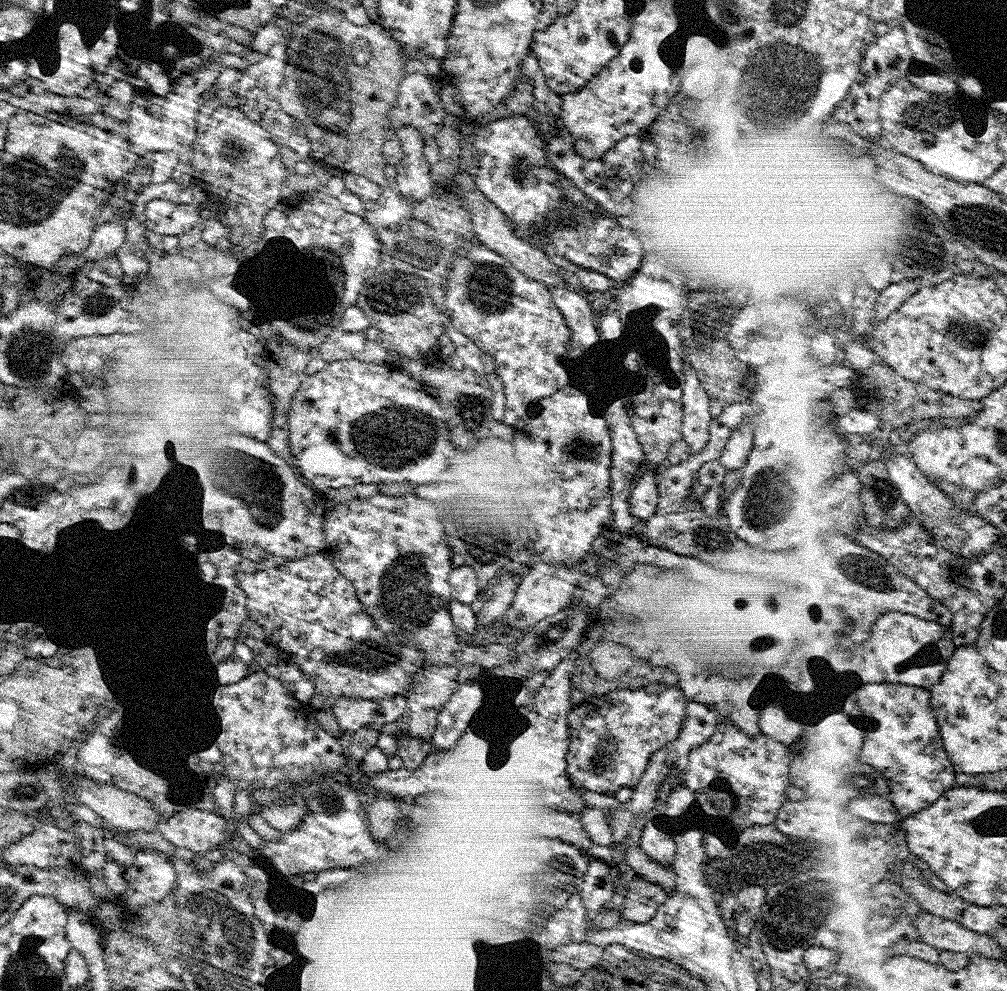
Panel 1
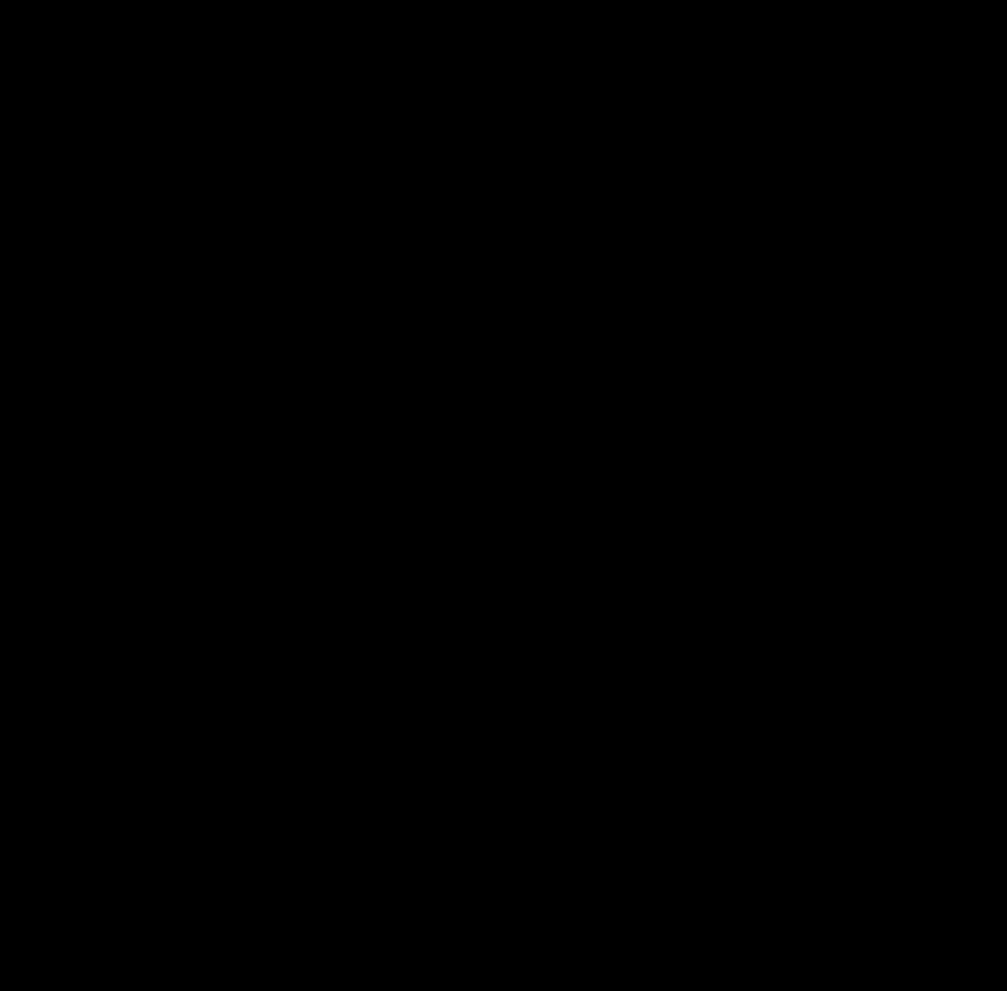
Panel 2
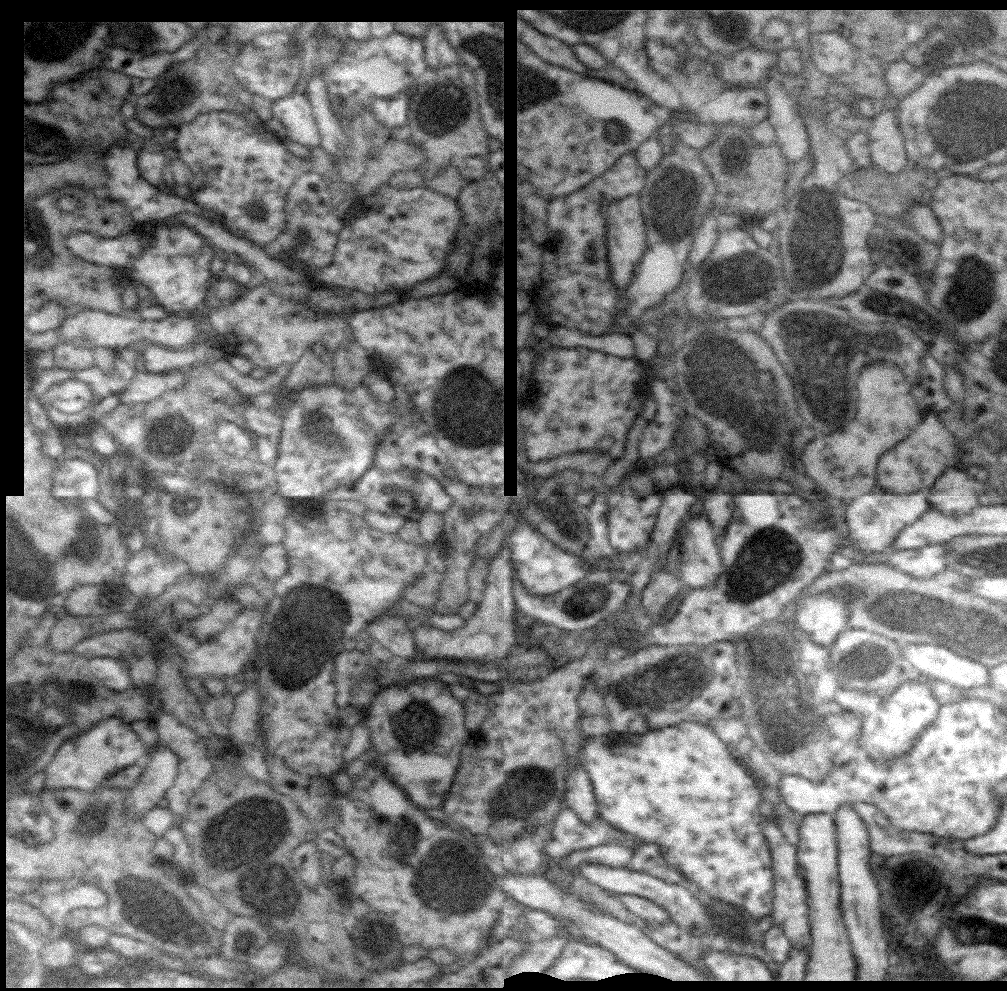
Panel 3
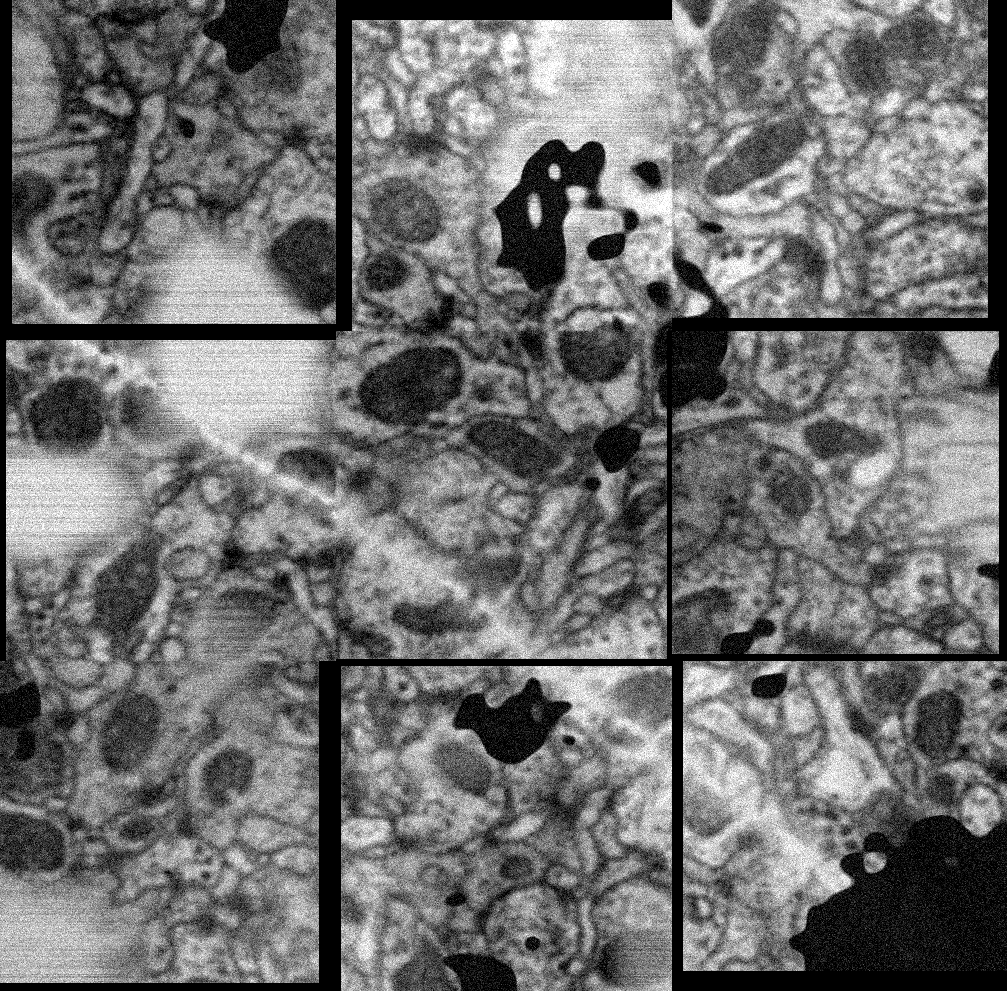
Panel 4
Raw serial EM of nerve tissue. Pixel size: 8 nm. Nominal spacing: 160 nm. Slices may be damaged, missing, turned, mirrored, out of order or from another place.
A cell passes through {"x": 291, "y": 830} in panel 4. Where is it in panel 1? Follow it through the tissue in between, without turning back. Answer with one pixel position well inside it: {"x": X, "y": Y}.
{"x": 124, "y": 811}

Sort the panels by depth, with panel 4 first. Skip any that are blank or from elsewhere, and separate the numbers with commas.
4, 1, 3

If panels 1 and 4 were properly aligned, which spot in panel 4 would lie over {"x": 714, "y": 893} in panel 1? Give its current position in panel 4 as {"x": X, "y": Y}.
{"x": 856, "y": 728}

